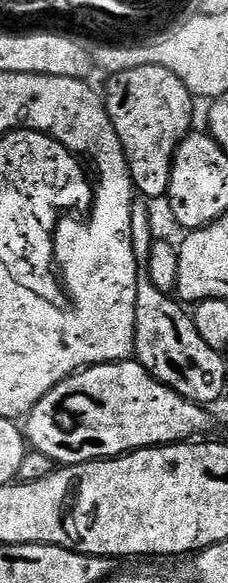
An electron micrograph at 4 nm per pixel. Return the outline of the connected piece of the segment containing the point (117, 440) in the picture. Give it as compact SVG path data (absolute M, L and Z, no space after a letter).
M135 359L114 361L108 365L91 365L67 377L25 418L25 436L31 449L49 455L56 466L80 465L90 461L110 461L138 449L154 449L156 445L177 445L202 438L211 429L211 417L202 405L196 405L163 385Z

